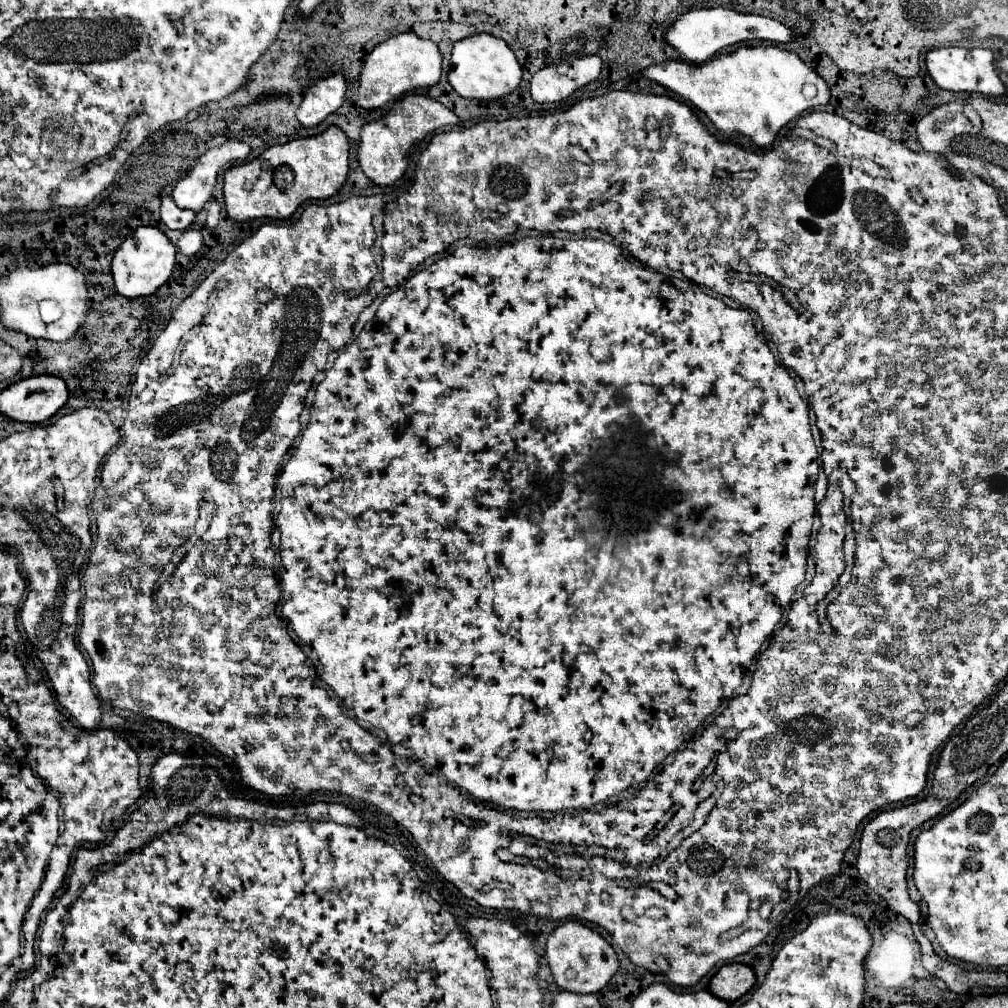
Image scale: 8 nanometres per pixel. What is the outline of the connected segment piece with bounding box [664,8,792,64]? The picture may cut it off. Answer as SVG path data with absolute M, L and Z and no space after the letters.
M702 8L702 10L690 10L682 16L678 16L666 30L664 40L688 62L702 64L710 60L716 52L738 44L738 42L750 42L750 40L772 40L772 42L790 42L792 30L780 24L778 20L754 16L754 14L740 14L728 8Z

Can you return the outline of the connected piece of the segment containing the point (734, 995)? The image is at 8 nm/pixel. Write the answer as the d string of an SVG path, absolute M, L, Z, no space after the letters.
M726 964L710 980L710 992L722 1000L738 1000L756 984L756 974L746 964Z

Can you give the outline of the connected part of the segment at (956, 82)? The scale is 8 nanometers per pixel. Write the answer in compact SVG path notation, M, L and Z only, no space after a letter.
M934 48L926 54L926 68L934 84L950 92L980 92L986 96L1004 94L1004 84L994 70L994 54L984 48Z

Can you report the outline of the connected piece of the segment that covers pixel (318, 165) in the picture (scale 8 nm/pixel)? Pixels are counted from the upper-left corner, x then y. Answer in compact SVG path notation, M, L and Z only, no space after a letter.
M330 126L318 136L296 138L270 146L258 158L232 166L224 174L224 202L230 218L286 220L306 200L326 200L340 190L348 176L350 140L338 126Z

